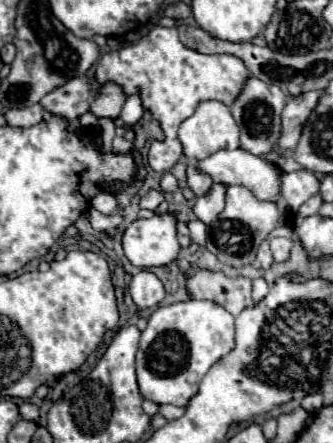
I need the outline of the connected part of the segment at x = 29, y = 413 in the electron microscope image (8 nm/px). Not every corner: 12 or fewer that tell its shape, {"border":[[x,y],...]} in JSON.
{"border":[[24,401],[20,417],[32,423],[40,423],[38,407]]}

